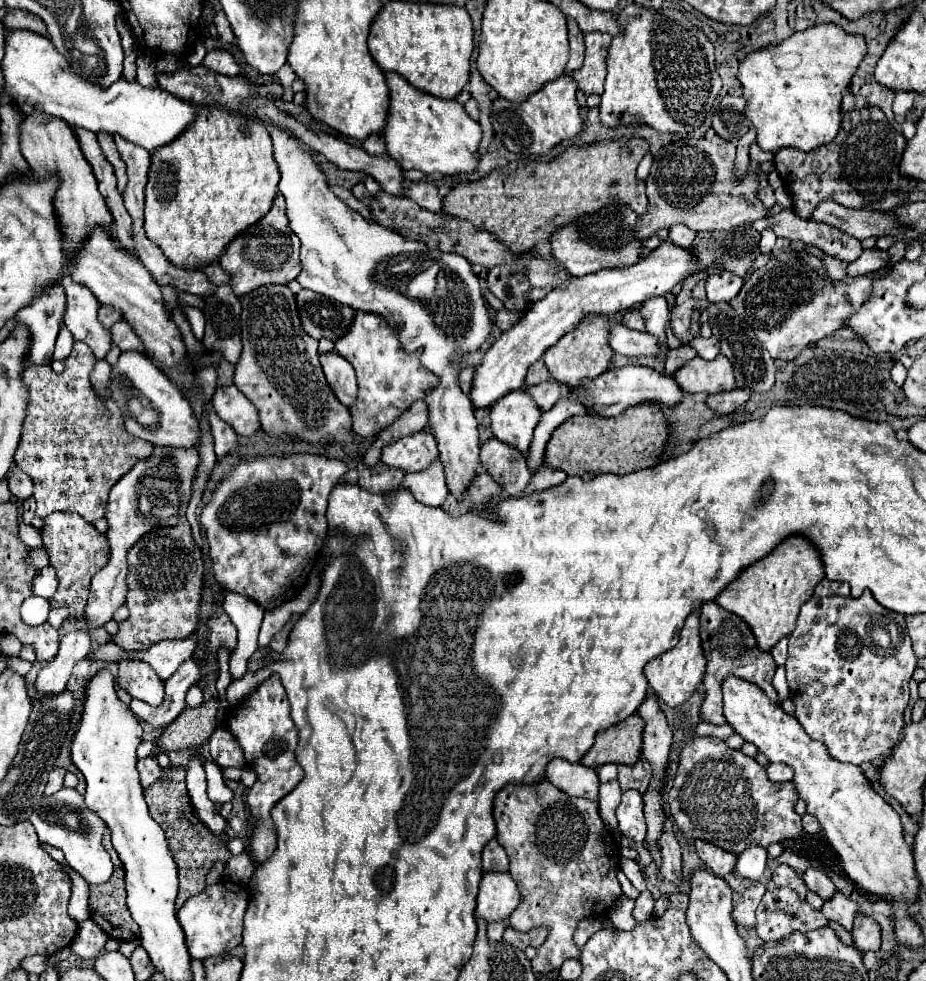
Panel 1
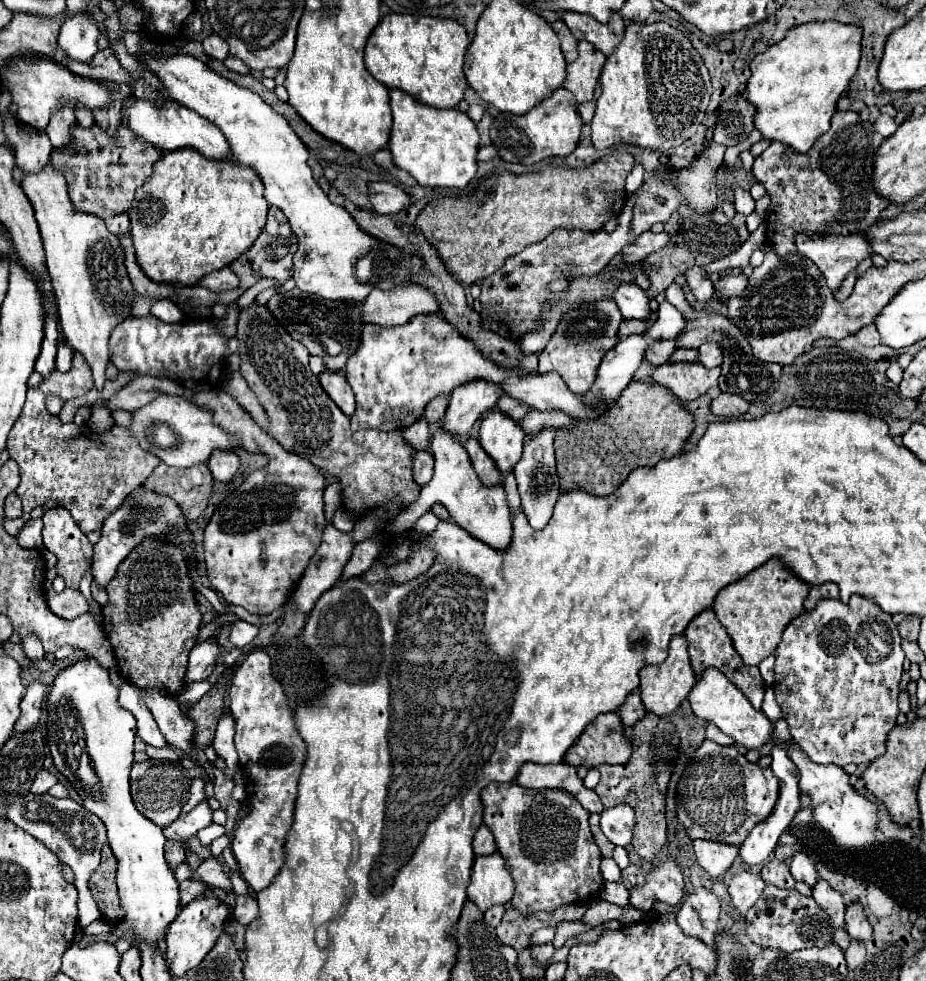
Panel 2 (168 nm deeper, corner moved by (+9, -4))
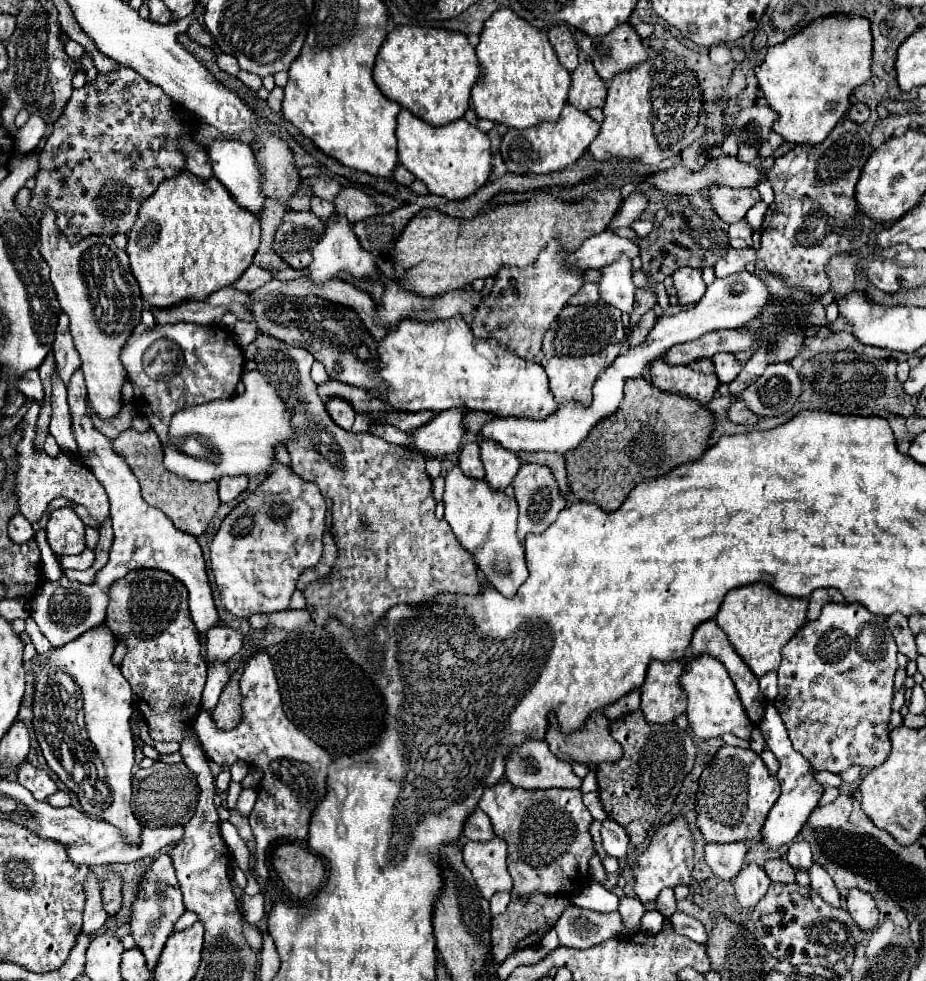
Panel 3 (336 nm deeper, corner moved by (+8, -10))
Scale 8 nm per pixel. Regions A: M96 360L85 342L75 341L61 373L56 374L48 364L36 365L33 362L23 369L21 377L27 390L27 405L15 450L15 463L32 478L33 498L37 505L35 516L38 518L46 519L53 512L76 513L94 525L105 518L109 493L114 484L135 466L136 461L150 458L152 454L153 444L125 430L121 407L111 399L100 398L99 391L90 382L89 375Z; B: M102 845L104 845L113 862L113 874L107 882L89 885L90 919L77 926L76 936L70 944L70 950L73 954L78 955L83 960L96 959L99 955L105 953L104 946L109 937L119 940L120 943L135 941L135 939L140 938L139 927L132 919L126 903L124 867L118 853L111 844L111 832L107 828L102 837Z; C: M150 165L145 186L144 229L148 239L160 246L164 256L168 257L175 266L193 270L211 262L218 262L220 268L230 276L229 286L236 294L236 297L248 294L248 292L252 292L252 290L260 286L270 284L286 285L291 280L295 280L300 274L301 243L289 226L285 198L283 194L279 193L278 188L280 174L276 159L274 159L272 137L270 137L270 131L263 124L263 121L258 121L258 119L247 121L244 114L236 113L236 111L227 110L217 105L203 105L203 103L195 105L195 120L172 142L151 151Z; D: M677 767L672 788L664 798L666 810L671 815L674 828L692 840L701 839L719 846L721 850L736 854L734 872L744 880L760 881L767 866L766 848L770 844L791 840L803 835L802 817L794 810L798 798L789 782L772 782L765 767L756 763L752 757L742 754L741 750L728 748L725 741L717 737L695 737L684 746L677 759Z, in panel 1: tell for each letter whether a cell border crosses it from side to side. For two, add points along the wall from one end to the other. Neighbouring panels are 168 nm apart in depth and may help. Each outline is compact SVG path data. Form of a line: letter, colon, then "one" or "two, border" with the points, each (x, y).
A: one
B: two, border (89, 920), (92, 920), (109, 936)
C: two, border (279, 193), (271, 202), (267, 212), (238, 233), (223, 248), (216, 260)
D: two, border (765, 848), (760, 845), (750, 845), (737, 855)

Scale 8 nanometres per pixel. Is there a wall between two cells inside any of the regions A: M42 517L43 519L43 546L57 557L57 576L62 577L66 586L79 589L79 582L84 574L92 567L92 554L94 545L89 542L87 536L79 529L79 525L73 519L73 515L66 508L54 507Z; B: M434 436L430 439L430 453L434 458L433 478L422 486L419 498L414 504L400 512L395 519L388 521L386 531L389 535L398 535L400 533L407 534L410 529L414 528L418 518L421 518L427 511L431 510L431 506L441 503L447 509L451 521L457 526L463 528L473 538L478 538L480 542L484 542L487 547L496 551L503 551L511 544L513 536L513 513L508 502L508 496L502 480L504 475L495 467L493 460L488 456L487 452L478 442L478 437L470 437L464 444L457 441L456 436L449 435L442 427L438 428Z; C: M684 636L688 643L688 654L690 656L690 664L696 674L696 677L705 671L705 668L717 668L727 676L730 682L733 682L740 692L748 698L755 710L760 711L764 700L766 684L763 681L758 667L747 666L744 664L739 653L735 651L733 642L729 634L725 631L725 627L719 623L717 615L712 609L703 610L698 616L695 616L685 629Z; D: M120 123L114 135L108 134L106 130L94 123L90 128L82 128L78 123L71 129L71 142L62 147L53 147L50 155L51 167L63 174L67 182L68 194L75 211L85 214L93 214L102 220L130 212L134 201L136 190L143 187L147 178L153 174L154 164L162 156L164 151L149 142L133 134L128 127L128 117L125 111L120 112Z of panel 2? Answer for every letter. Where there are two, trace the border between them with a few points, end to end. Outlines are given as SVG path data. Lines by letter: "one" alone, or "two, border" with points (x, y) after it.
A: one
B: two, border (462, 444), (476, 475), (485, 484), (501, 484)
C: one
D: one

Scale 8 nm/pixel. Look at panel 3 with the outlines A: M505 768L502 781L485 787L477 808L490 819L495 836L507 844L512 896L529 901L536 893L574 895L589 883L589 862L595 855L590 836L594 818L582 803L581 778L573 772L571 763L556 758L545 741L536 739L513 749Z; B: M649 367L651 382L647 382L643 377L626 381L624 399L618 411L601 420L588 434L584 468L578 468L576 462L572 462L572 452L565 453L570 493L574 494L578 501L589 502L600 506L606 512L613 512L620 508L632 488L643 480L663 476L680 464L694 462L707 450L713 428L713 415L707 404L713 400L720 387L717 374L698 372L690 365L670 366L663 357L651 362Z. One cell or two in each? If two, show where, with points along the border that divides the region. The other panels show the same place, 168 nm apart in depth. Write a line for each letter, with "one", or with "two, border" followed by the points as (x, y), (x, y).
A: two, border (505, 776), (514, 785), (525, 789), (551, 787), (578, 789)
B: two, border (651, 382), (659, 389), (683, 394), (706, 405)

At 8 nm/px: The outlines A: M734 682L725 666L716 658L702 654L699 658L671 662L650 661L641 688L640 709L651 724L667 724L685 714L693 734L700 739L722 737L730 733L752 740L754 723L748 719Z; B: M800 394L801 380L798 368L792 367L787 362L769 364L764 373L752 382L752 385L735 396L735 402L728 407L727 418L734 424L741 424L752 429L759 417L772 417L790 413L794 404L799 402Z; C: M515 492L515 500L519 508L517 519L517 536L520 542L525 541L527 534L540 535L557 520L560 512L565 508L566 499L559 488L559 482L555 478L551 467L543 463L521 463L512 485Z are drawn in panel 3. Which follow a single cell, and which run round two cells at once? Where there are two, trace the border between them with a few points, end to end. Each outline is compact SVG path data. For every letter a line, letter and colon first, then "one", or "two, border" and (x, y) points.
A: two, border (687, 660), (686, 670), (679, 678), (679, 683), (687, 696), (685, 713)
B: two, border (735, 399), (740, 399), (758, 417)
C: one

